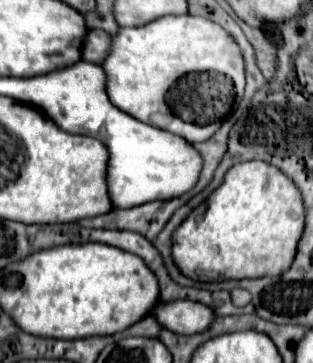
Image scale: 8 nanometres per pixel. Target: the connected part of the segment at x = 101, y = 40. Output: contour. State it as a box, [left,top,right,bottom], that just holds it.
[82,30,112,64]

